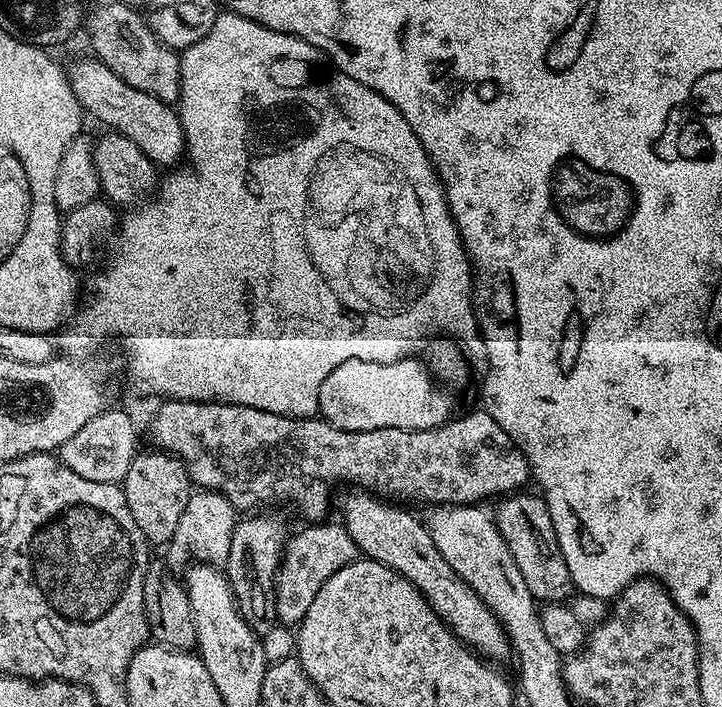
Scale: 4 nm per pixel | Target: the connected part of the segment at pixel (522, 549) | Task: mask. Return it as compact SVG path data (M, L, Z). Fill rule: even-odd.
M508 494L499 501L501 504L494 511L498 530L506 546L510 546L510 554L514 554L514 562L518 562L518 570L522 570L522 578L526 578L526 586L530 586L533 598L544 604L567 601L573 595L574 585L566 566L566 558L562 558L560 553L558 538L554 534L554 522L550 522L550 510L543 496L524 495Z

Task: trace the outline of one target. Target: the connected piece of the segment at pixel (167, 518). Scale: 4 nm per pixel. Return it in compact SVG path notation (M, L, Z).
M163 450L152 452L137 451L130 462L130 470L126 470L126 478L122 487L126 494L126 506L130 506L130 514L134 514L134 522L138 522L138 530L153 545L167 545L178 530L178 518L182 518L182 510L186 510L186 502L194 491L194 485L188 479L186 466L177 456Z

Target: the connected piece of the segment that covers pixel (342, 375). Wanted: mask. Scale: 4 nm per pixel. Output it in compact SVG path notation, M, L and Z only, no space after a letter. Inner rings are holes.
M413 357L396 363L350 359L320 383L317 411L328 424L343 432L436 429L454 416L449 394L437 386L440 387L429 367Z

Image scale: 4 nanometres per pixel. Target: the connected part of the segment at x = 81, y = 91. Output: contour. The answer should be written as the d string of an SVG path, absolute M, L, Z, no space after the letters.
M95 58L76 60L67 65L66 71L70 86L87 115L89 112L94 119L101 120L105 129L130 138L130 142L134 142L134 146L138 146L138 150L142 150L142 154L149 156L161 169L168 170L181 163L179 160L186 152L184 131L177 109L171 103L154 98L152 94L142 94L142 90L134 90L134 86L114 74L110 66Z

